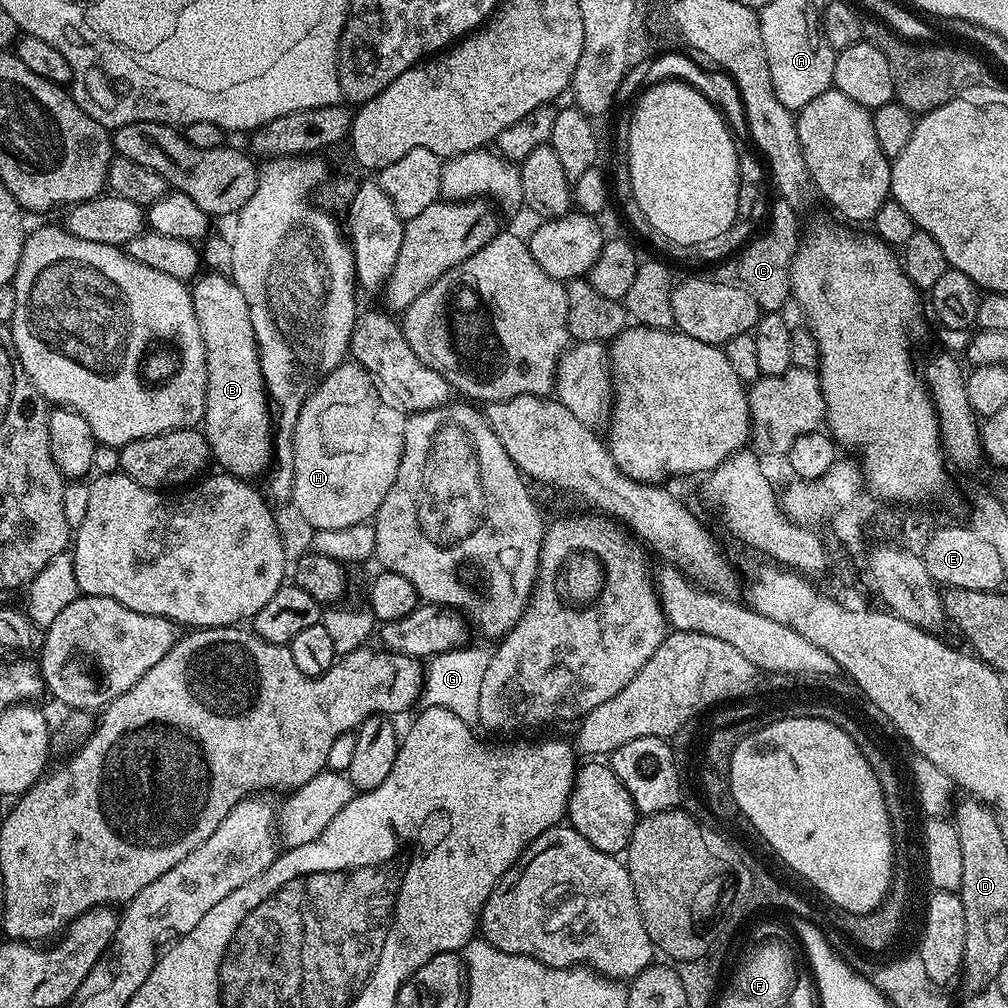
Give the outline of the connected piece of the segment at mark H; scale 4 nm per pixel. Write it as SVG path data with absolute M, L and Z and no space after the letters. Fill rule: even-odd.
M355 362L340 364L308 396L299 411L292 436L294 487L290 502L312 529L341 529L367 523L376 514L397 477L406 420L405 413L383 396L372 376Z

